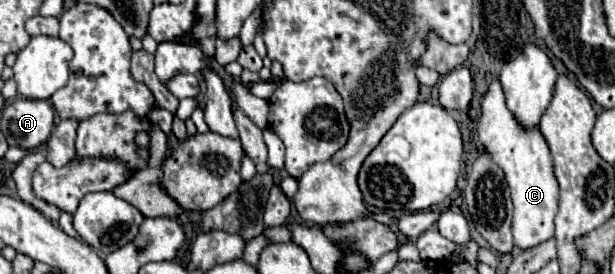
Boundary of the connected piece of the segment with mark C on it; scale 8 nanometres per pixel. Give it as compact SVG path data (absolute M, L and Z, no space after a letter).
M494 78L488 92L482 96L482 114L476 128L478 140L484 152L492 156L492 162L504 170L514 214L512 214L512 236L518 250L534 248L554 236L554 218L558 214L558 182L552 170L550 148L540 132L540 128L524 128L520 120L508 110L502 84Z

